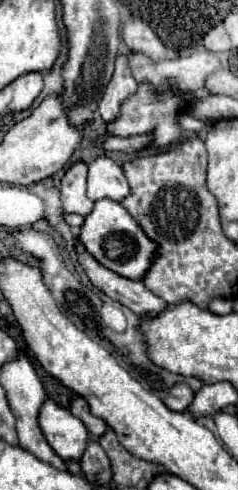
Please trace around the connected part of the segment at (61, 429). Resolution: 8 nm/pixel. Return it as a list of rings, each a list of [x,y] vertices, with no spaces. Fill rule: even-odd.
[[[47,399],[39,413],[39,427],[51,449],[63,461],[79,463],[79,457],[83,455],[83,449],[87,449],[89,441],[89,433],[83,421],[79,421],[67,409],[59,407],[55,401]]]

